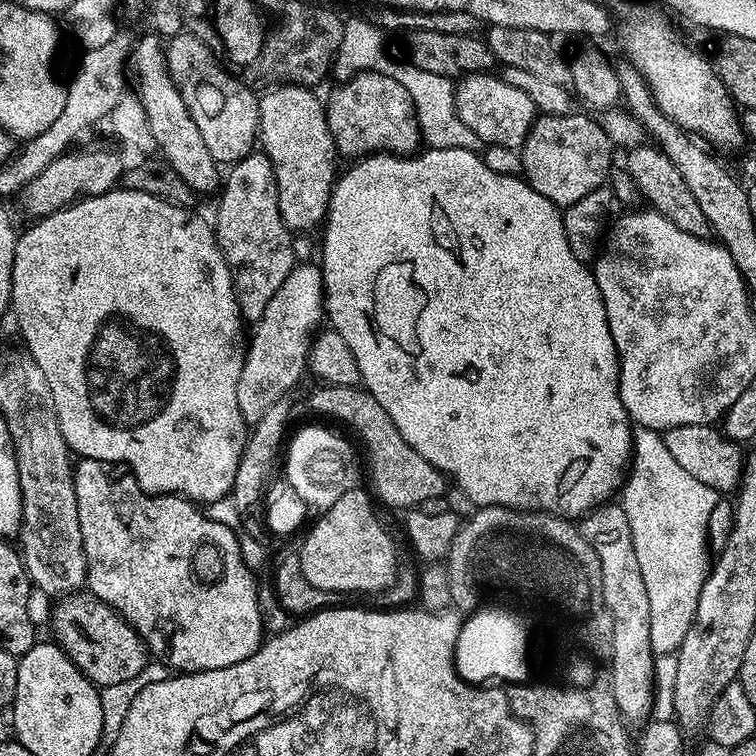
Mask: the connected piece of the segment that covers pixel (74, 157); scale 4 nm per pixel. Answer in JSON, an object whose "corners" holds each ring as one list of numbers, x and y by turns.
{"corners":[[106,148,70,150,46,166,34,181,27,183,18,194,18,201,28,210,31,219,37,220,67,208,69,204,86,196,112,191,117,187,126,164,121,156]]}

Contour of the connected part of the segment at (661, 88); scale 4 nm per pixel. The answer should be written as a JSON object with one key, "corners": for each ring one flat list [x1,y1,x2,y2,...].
{"corners":[[620,4,616,12,619,27,620,24,624,27,624,54,648,83,662,114,687,133,695,134,704,142,709,140,720,148,736,148,740,143,745,143,737,105,716,75,715,67,680,41,675,26,658,9,648,4]]}

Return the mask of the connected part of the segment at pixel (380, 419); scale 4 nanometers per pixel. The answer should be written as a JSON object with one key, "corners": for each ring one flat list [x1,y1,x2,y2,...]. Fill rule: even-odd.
{"corners":[[330,384,319,386,308,396,308,404,320,416,333,416,344,424,349,424,360,435,364,448,368,451,368,468,372,471,372,488,375,499,380,500,388,508,404,508,403,510,419,509,426,498,438,498,445,495,450,488,450,481,444,473,438,471,390,422,390,414,382,410,378,398,374,398,363,386,351,388]]}

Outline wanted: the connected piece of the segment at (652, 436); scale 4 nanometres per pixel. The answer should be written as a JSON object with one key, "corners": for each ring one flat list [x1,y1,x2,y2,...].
{"corners":[[635,425,632,453,632,463,620,490,620,505,630,525,634,554,646,587,651,650,655,655,675,653,692,625,698,595,711,572,708,528,718,492,686,474,671,457,657,429]]}

